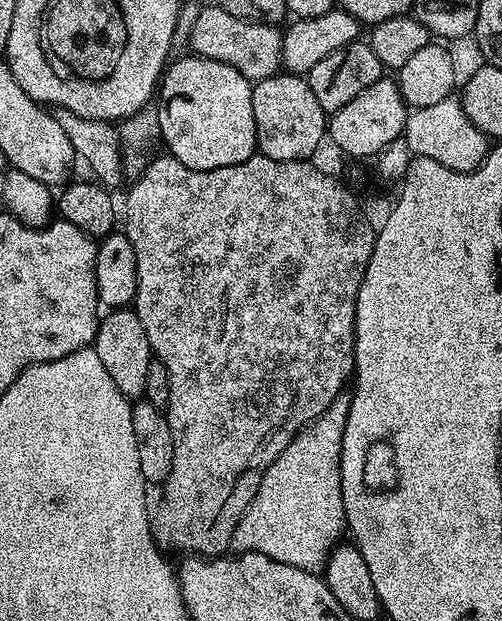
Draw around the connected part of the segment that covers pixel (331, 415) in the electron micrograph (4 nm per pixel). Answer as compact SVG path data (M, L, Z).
M340 394L320 418L301 428L292 442L284 446L276 462L268 466L230 539L235 553L259 552L276 562L315 574L325 569L331 548L347 531L340 454L349 409L349 395Z

